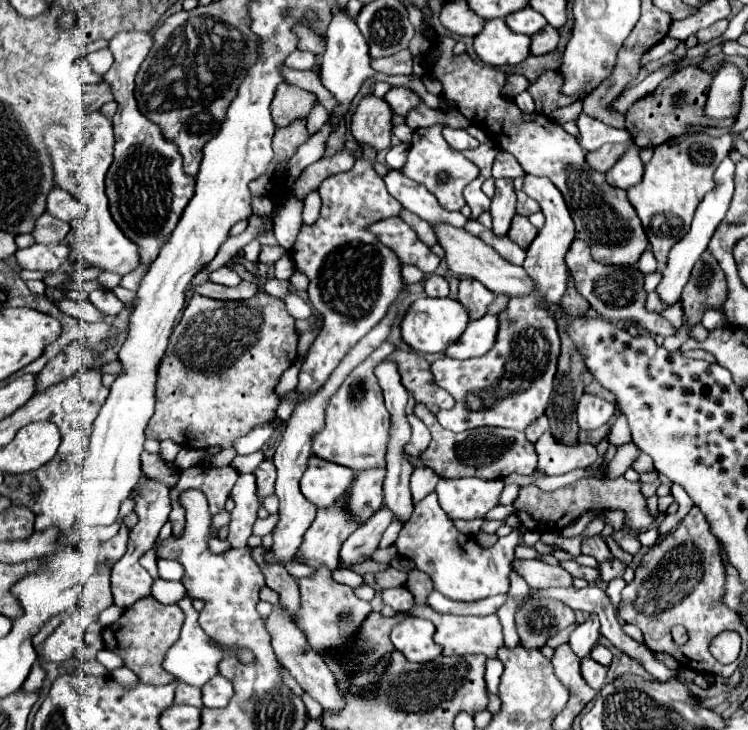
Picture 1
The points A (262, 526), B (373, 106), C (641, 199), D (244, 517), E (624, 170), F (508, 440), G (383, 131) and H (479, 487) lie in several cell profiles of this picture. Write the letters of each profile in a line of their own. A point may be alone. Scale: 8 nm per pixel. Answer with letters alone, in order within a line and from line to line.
A
B G
C
D
E
F
H

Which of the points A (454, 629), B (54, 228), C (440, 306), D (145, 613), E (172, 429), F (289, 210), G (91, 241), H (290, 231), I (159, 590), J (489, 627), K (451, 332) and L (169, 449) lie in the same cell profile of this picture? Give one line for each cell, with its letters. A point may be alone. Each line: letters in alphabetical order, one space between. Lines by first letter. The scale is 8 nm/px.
A J
B
C K
D
E
F H
G
I
L

